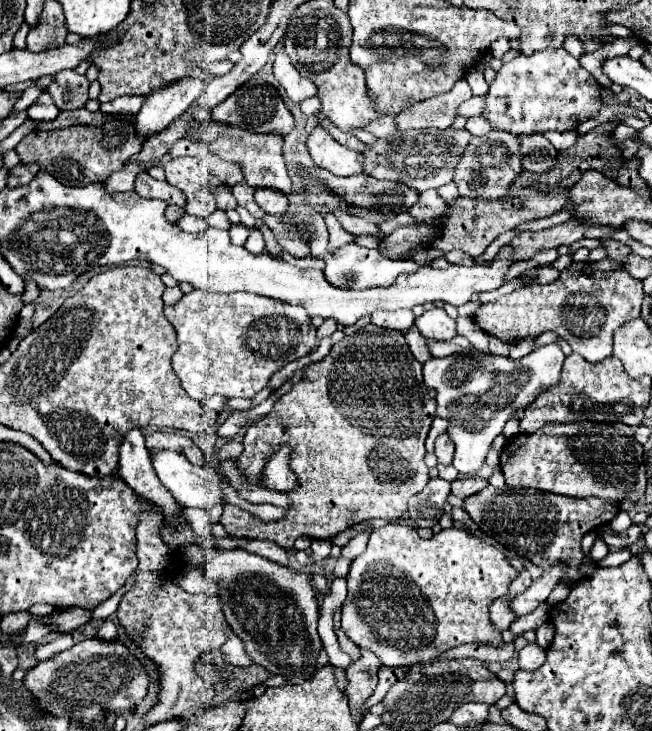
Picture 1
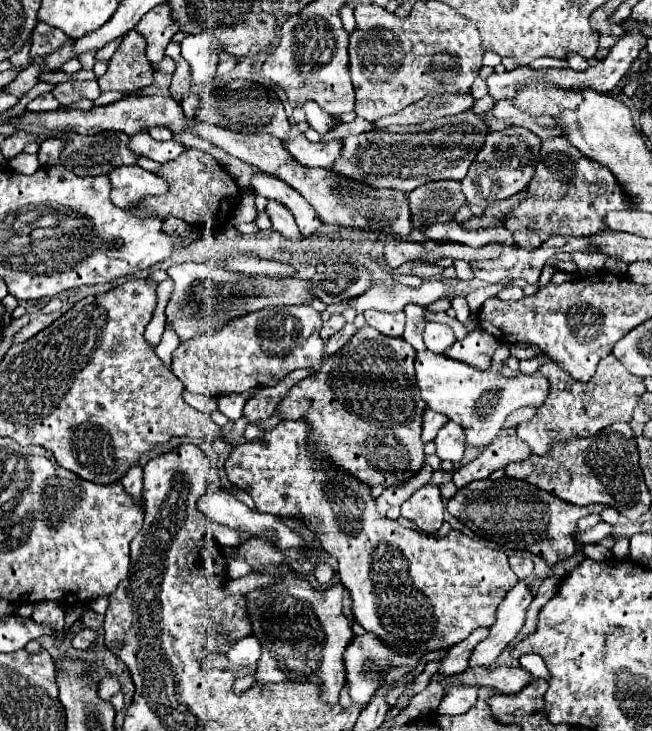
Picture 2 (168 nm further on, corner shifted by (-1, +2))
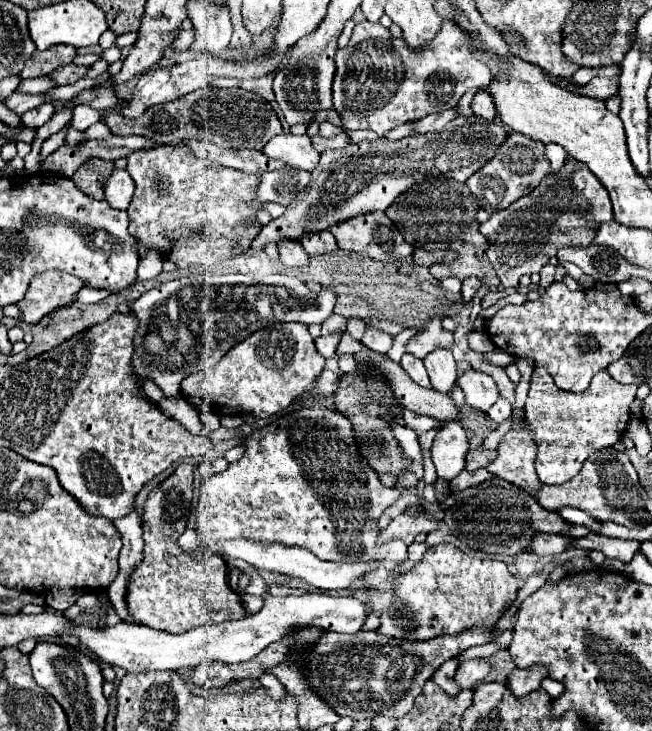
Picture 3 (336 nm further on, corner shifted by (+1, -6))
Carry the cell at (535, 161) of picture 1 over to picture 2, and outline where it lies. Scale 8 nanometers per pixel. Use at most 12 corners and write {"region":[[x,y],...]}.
{"region":[[567,138],[541,146],[527,198],[503,226],[535,250],[603,232],[627,202]]}

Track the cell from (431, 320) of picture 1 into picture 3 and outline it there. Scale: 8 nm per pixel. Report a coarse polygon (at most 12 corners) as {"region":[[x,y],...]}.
{"region":[[449,348],[425,356],[425,368],[437,392],[447,392],[457,380]]}

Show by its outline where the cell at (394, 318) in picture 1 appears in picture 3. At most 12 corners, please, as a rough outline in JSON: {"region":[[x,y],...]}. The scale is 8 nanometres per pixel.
{"region":[[367,326],[361,340],[367,348],[387,354],[393,346],[389,332]]}

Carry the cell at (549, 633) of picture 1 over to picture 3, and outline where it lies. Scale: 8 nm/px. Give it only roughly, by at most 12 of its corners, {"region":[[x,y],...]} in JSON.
{"region":[[551,678],[541,682],[541,688],[557,698],[563,694],[563,684]]}

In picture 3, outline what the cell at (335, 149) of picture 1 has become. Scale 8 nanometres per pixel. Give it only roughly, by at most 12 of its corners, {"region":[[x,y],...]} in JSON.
{"region":[[275,136],[263,152],[307,172],[319,164],[309,136]]}

